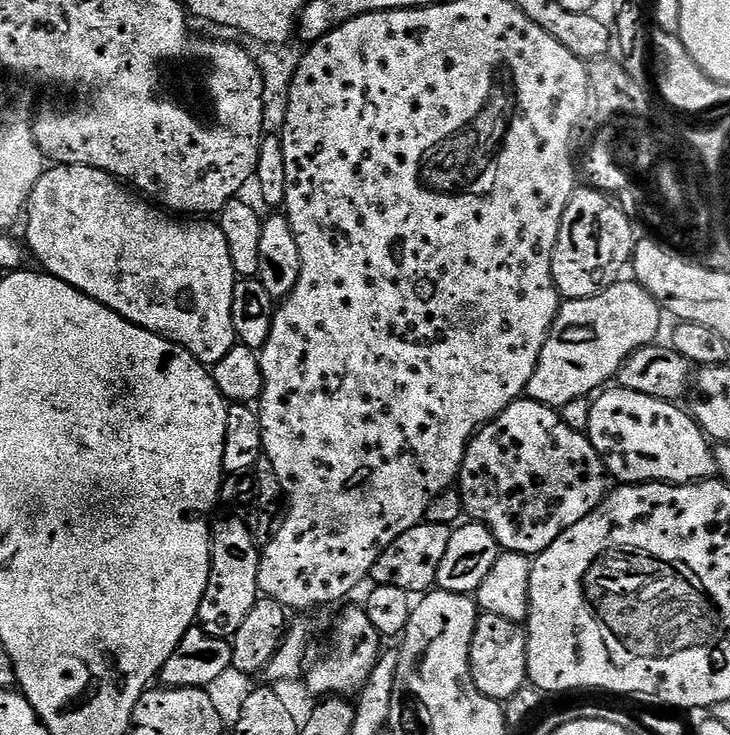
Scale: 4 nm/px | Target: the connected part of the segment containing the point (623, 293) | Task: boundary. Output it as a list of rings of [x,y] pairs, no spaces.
[[[635,282],[624,283],[614,283],[597,296],[581,300],[564,300],[561,303],[552,329],[548,331],[548,337],[542,346],[538,366],[534,366],[534,374],[526,389],[527,399],[544,404],[547,408],[562,410],[570,402],[591,397],[609,383],[607,380],[611,376],[613,379],[619,373],[620,367],[624,365],[626,358],[630,358],[630,354],[634,354],[639,348],[645,348],[657,339],[656,335],[660,332],[660,316],[662,317],[660,305],[642,285]]]

